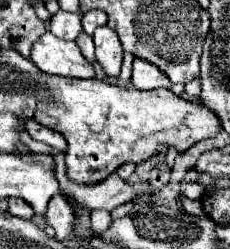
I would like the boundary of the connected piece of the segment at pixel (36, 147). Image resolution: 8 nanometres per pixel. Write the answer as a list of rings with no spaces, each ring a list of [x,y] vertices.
[[[21,121],[21,141],[34,153],[47,153],[55,160],[55,172],[59,180],[59,188],[65,196],[69,196],[75,204],[81,204],[81,208],[87,210],[113,210],[115,206],[133,200],[135,192],[117,178],[113,172],[109,178],[97,182],[97,184],[77,184],[67,178],[67,166],[65,166],[65,154],[46,145],[43,142],[33,140],[25,130],[25,123]]]

